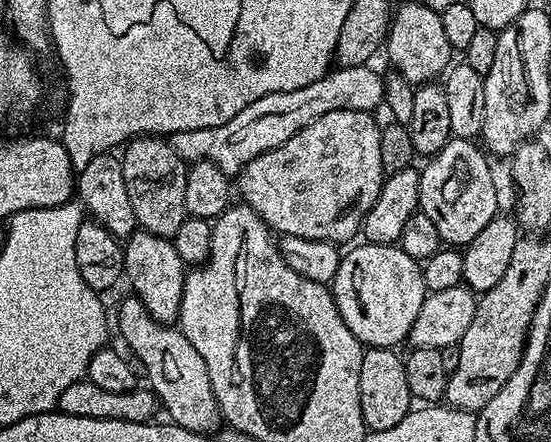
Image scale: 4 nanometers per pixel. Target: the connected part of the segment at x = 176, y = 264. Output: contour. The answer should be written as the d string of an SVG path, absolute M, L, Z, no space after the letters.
M142 231L132 233L123 245L123 271L132 287L130 290L143 303L149 315L153 315L153 319L164 323L178 322L188 270L181 255L177 255L174 240Z

